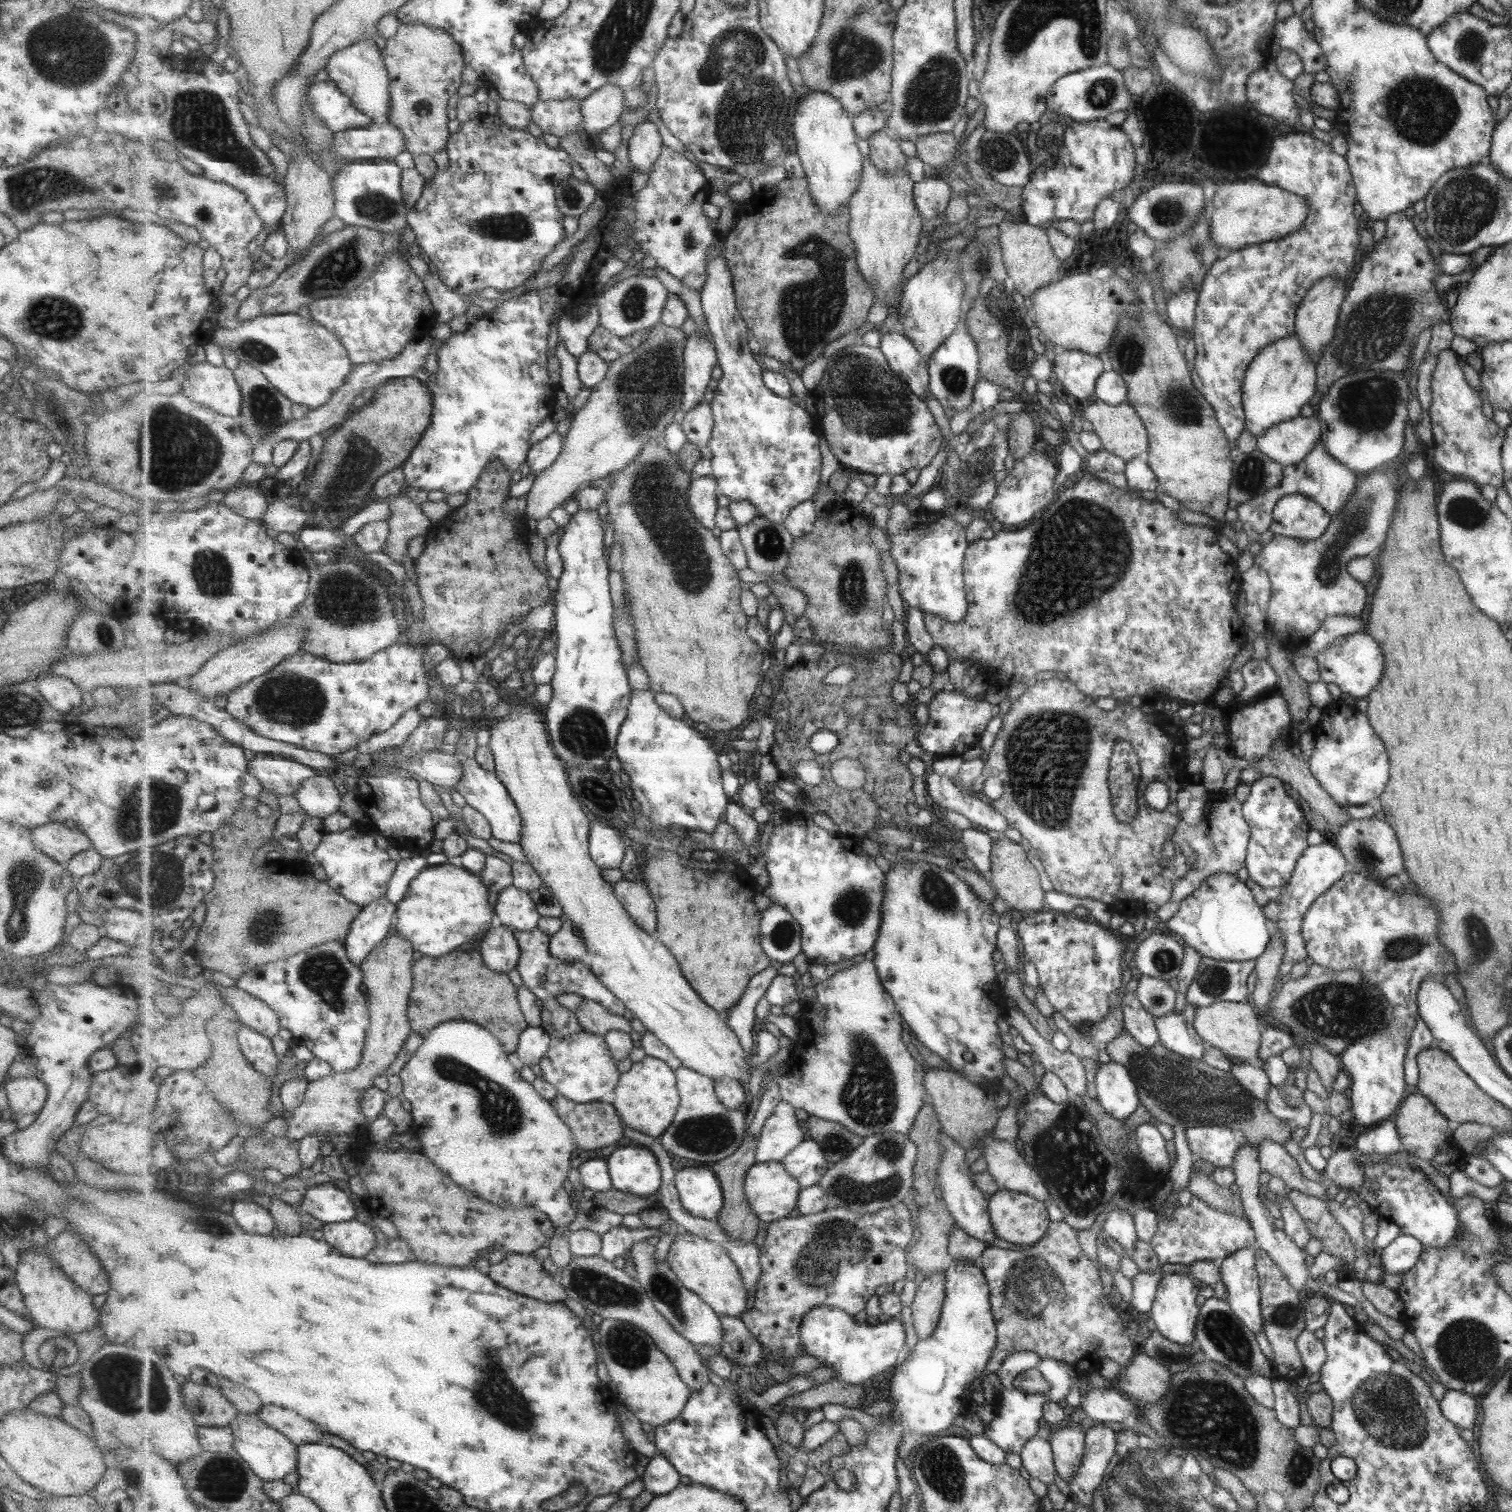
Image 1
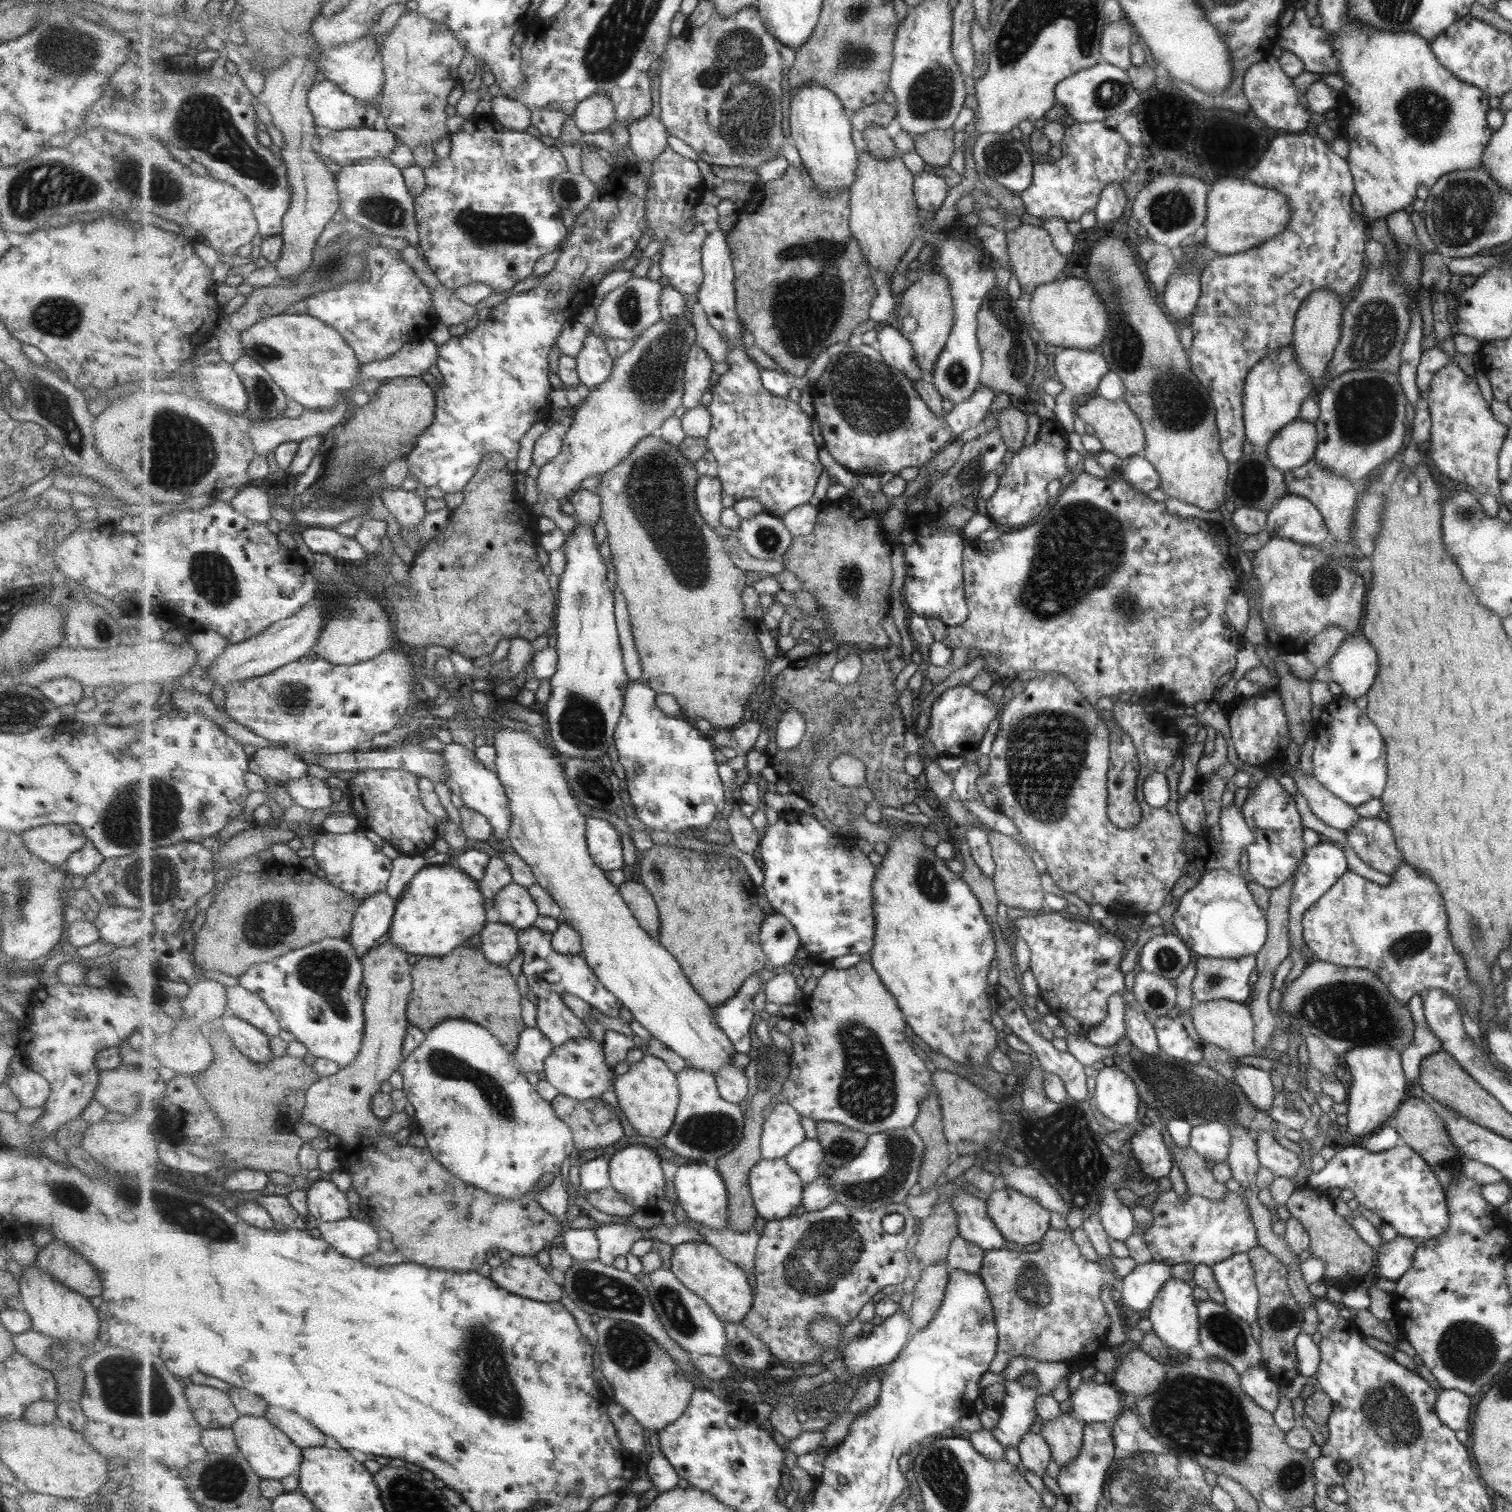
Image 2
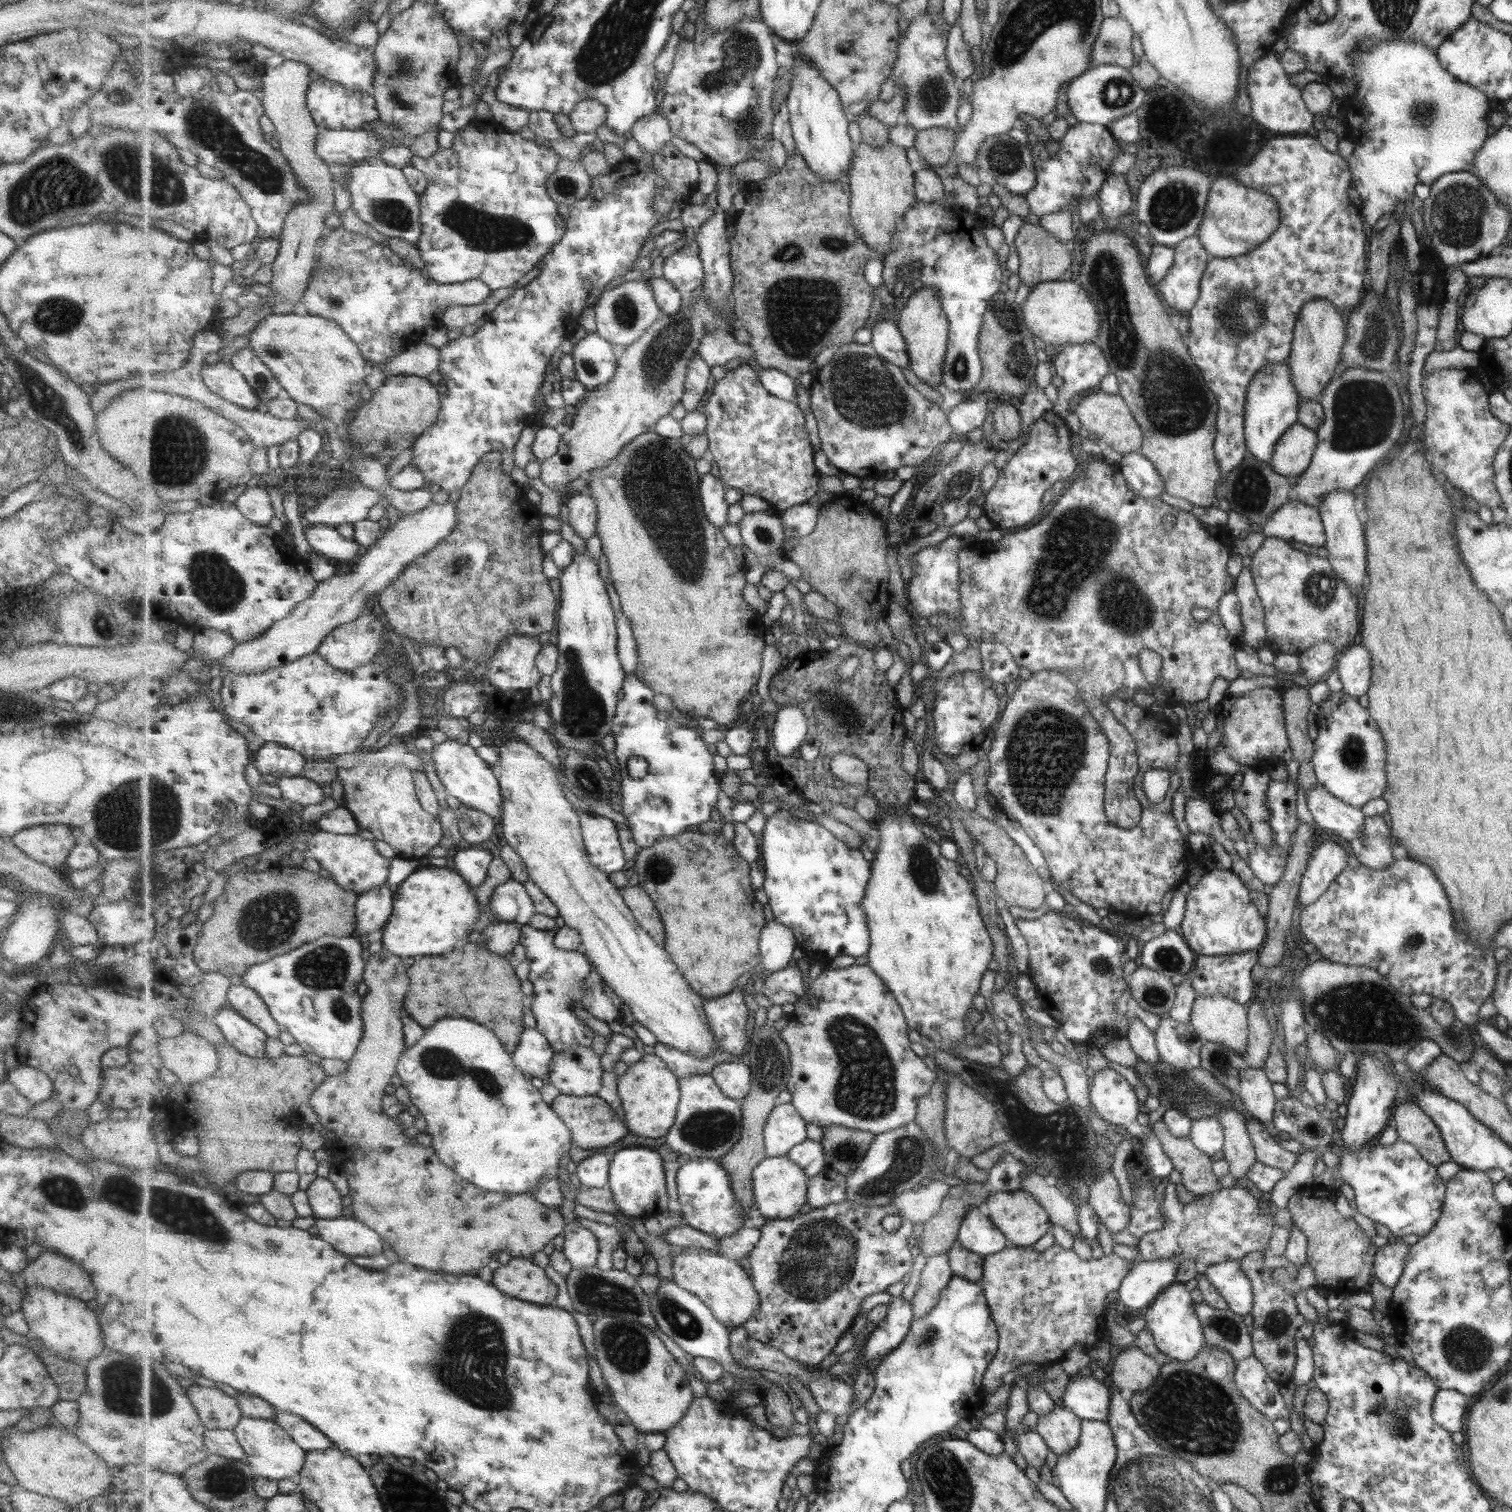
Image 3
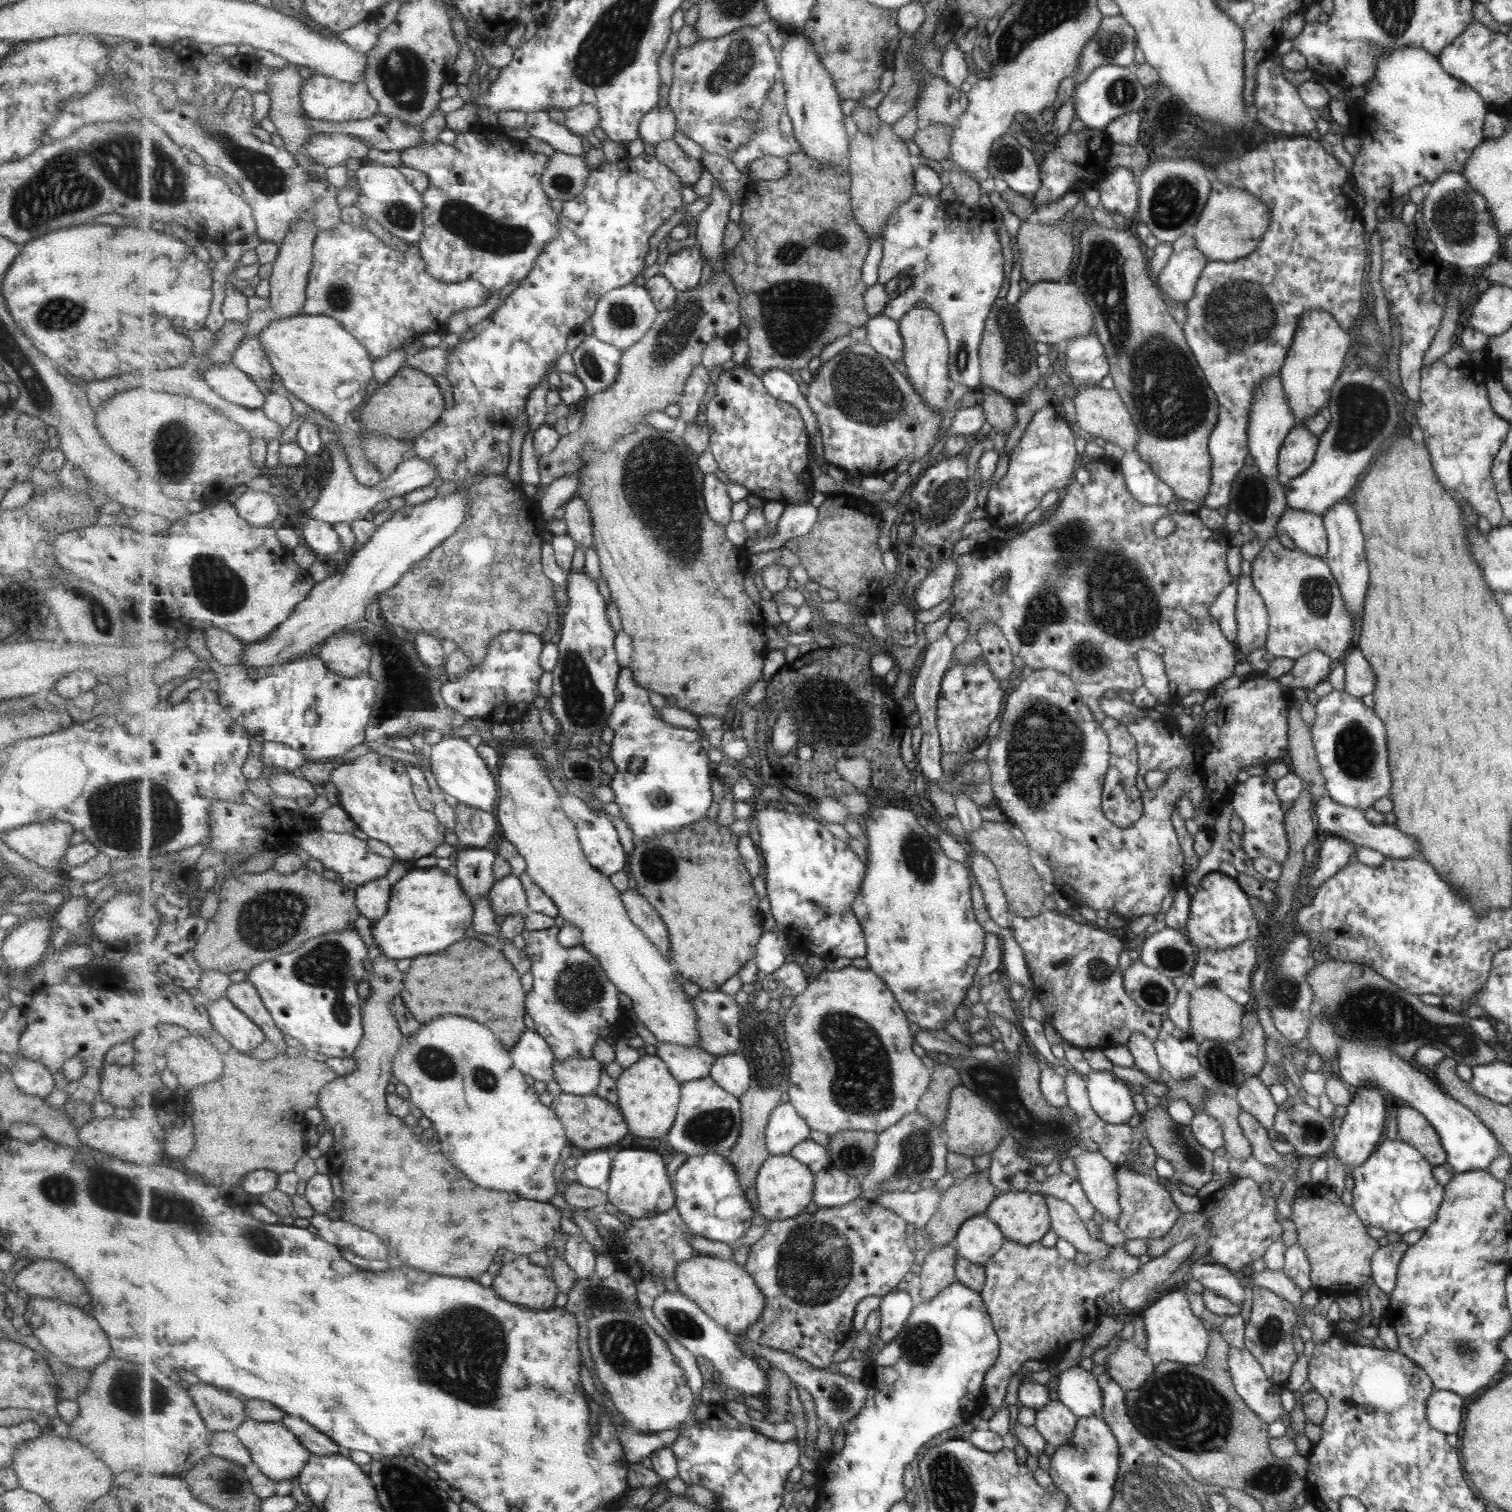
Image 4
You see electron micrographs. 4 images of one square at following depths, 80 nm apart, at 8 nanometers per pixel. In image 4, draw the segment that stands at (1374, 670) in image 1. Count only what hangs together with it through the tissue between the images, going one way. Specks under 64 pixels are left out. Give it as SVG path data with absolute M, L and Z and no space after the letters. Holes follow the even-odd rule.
M1351 649L1347 656L1340 661L1344 668L1344 692L1354 697L1361 698L1371 694L1375 689L1375 674L1369 666L1363 652Z

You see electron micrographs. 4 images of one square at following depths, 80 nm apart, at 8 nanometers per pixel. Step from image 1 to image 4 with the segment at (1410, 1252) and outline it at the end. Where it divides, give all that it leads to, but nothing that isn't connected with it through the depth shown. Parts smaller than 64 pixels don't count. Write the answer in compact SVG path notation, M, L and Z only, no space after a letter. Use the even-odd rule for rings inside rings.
M1397 1241L1379 1247L1372 1254L1370 1283L1387 1295L1396 1285L1397 1267L1407 1247L1406 1243Z

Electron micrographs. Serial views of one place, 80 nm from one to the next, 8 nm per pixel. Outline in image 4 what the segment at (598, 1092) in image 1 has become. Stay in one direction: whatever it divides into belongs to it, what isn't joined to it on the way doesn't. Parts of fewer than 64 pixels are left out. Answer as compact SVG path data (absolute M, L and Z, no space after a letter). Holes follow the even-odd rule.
M575 1055L565 1060L556 1059L553 1065L554 1080L563 1093L595 1095L601 1084L603 1065L594 1056L585 1058Z

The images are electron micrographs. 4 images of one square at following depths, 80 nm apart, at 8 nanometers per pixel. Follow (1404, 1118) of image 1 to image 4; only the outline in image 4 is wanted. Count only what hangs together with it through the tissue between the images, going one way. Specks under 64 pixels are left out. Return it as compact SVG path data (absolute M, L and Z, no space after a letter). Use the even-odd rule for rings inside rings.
M1398 1105L1395 1124L1396 1138L1412 1146L1432 1167L1447 1161L1439 1135L1419 1111Z

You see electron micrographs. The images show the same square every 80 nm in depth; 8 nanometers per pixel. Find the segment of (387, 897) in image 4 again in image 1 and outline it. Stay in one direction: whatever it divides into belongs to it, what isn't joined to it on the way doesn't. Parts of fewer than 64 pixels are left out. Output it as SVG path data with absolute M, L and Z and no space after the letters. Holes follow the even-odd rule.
M387 897L381 898L373 905L365 907L353 921L344 945L348 950L349 958L358 968L361 969L361 965L373 950L388 937L397 910L398 906L391 903Z

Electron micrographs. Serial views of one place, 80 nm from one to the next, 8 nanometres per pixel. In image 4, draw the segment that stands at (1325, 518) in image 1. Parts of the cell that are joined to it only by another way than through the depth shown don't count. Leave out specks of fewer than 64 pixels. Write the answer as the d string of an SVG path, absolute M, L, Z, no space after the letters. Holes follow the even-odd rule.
M1286 507L1274 527L1276 534L1288 536L1297 549L1324 558L1328 541L1323 518L1318 514Z

